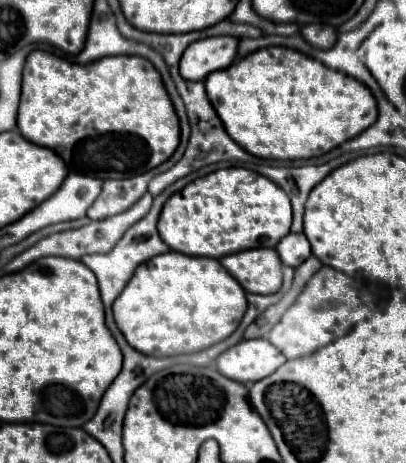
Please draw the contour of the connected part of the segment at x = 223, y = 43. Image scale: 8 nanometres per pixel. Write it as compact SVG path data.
M214 36L192 42L180 60L180 76L192 82L204 80L212 70L228 68L238 52L238 38Z

